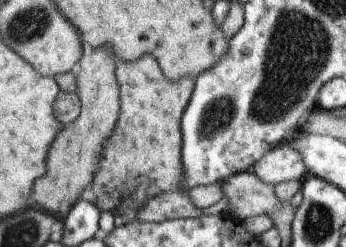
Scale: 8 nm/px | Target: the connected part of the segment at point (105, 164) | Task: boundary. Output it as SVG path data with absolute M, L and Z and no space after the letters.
M147 54L135 62L117 60L117 80L121 88L119 118L113 132L103 143L89 189L92 197L95 198L95 204L101 211L107 210L113 215L122 216L125 222L129 222L135 220L136 210L151 197L165 191L185 190L180 182L182 179L182 134L179 120L193 92L193 78L185 76L177 82L169 82L163 76L157 60L153 60L153 56Z

